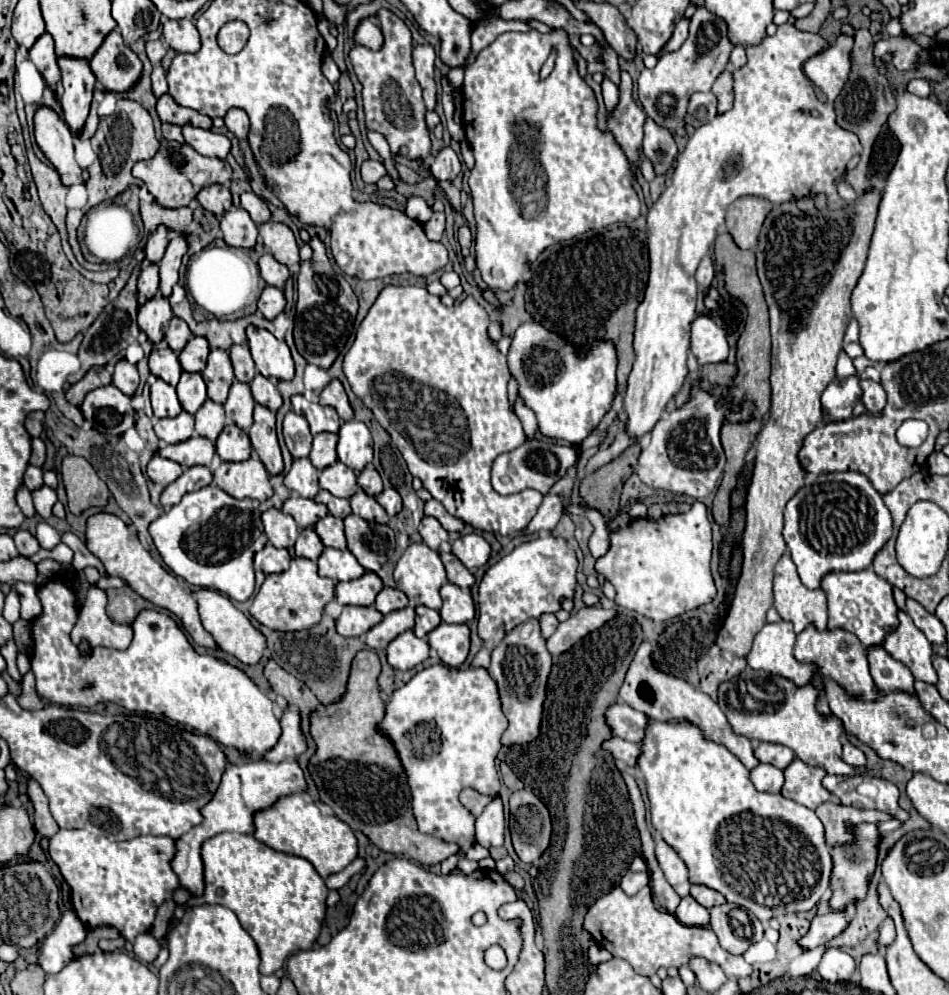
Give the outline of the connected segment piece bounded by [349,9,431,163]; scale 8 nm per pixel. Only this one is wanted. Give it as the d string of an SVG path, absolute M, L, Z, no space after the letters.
M381 9L377 19L381 21L381 31L385 35L383 49L373 53L371 49L361 49L361 45L355 45L349 53L355 75L363 85L365 123L369 131L377 131L387 139L391 153L425 163L431 155L431 137L425 125L427 109L411 63L411 31L387 9Z

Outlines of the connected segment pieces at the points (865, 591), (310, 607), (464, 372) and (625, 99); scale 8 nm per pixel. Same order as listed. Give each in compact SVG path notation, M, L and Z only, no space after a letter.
M871 567L863 569L859 573L829 573L821 589L827 593L827 605L829 605L829 629L841 627L859 637L865 647L881 645L883 637L899 625L897 619L897 605L893 601L893 587L879 577Z
M295 557L291 567L283 573L269 575L261 585L259 593L255 595L249 613L265 627L283 631L283 633L297 633L305 631L321 621L323 609L327 603L335 599L335 581L321 577L317 573L317 563L305 557Z
M387 285L363 319L355 343L345 355L343 371L353 393L373 411L375 419L391 435L393 445L407 461L411 475L423 481L423 487L433 499L441 501L451 515L477 529L495 535L515 535L535 517L543 495L535 489L499 495L491 487L491 461L495 461L499 453L513 451L525 443L525 433L519 419L509 409L507 383L511 375L505 355L501 355L487 333L489 323L487 311L471 295L459 305L445 307L441 299L431 295L425 287Z
M627 71L621 73L621 89L619 89L619 105L609 115L609 131L615 133L621 149L627 153L629 161L635 165L637 147L643 141L643 123L645 113L639 103L633 99L633 80Z

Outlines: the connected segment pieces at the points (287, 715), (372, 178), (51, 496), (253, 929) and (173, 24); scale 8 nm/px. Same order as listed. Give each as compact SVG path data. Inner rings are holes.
M289 709L281 717L281 739L275 745L275 749L265 753L265 759L271 763L281 763L285 759L295 759L303 751L307 751L305 735L301 733L301 713L299 709Z
M371 159L363 161L361 179L363 179L365 183L377 183L383 175L387 175L387 171L385 171L385 167L383 167L381 161L371 161Z
M43 485L41 489L37 489L37 491L33 493L33 501L35 501L37 515L47 521L47 519L53 515L51 509L53 509L53 505L57 503L57 495L55 495L55 491L53 491L51 487Z
M219 833L207 839L201 847L201 857L205 865L205 891L201 897L177 905L173 913L176 919L180 920L185 909L195 905L215 904L231 909L257 943L261 975L273 975L293 951L313 947L325 919L329 889L307 859L279 853L253 835L243 833Z
M169 19L163 23L163 39L179 53L199 51L199 31L193 19Z

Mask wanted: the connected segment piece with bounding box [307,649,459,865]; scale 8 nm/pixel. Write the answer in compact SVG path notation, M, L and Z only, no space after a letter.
M369 649L357 653L347 695L339 703L321 707L311 715L311 735L317 743L317 753L307 771L319 787L321 801L333 807L341 821L349 823L355 831L363 831L381 851L407 855L421 865L437 865L459 853L459 845L417 829L405 769L391 739L379 731L379 721L385 717L385 701L377 685L379 673L381 661L377 653Z

